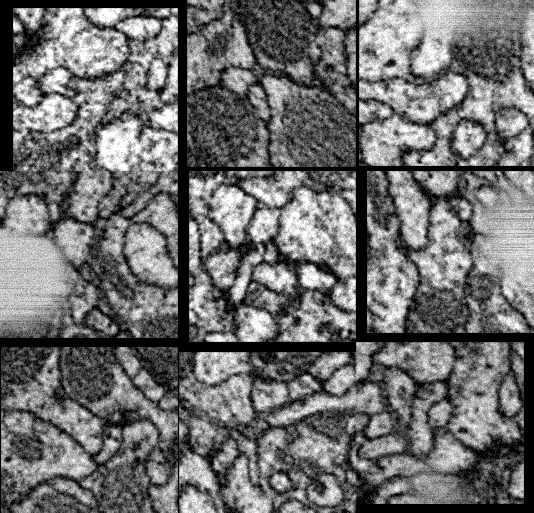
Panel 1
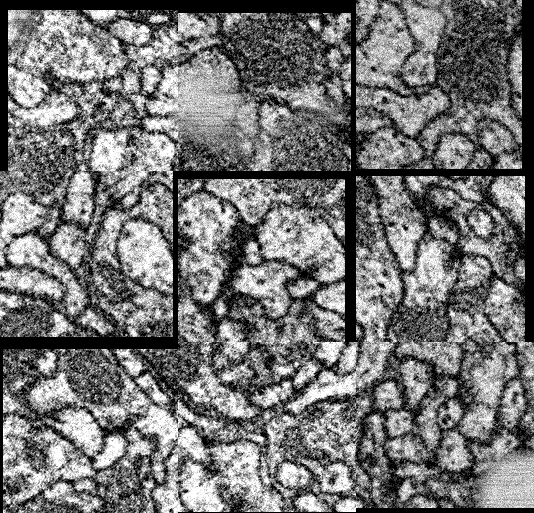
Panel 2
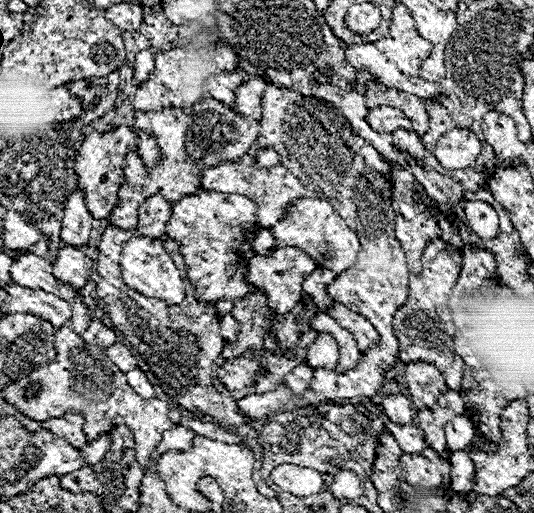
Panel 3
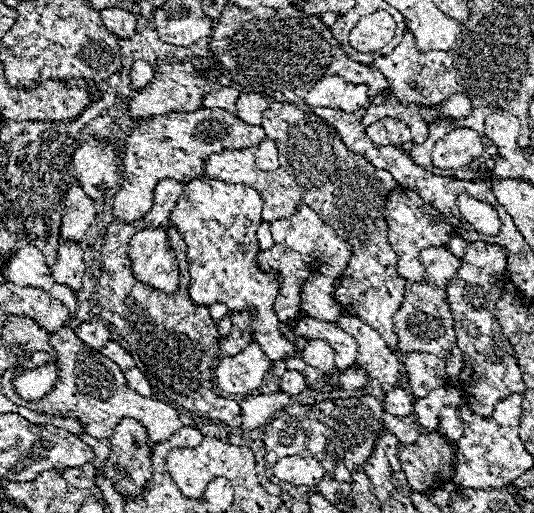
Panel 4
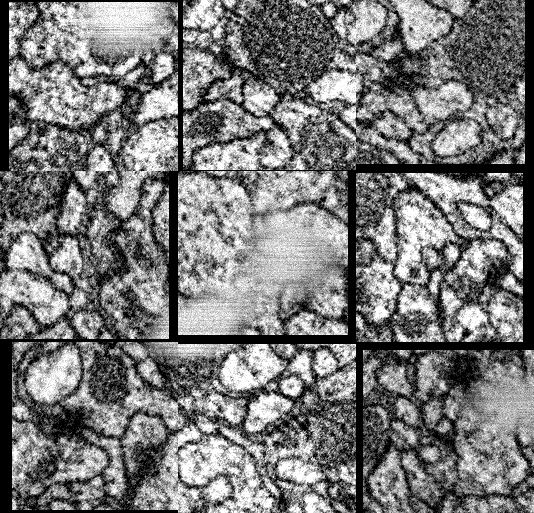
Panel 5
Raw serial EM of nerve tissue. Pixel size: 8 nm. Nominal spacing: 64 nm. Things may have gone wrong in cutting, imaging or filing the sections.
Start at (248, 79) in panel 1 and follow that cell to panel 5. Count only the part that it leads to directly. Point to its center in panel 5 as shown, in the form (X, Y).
(230, 88)

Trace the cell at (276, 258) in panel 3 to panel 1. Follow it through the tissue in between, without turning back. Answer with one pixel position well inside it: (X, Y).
(282, 279)

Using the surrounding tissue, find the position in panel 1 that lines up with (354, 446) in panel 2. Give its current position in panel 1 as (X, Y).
(346, 458)

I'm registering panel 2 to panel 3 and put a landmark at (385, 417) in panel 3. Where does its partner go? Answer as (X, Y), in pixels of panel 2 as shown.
(379, 403)

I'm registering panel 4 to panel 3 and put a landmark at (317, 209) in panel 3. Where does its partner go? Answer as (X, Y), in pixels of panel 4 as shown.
(305, 213)

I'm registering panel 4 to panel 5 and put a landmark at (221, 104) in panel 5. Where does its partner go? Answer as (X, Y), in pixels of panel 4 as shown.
(215, 112)

